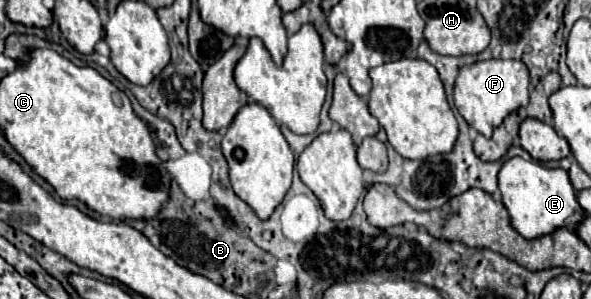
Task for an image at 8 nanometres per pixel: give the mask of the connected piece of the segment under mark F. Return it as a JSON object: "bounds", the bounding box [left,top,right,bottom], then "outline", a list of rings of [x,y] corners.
{"bounds":[455,60,529,138],"outline":[[[479,60],[459,70],[455,80],[455,106],[469,126],[485,138],[503,122],[507,114],[529,102],[529,70],[521,60]]]}

